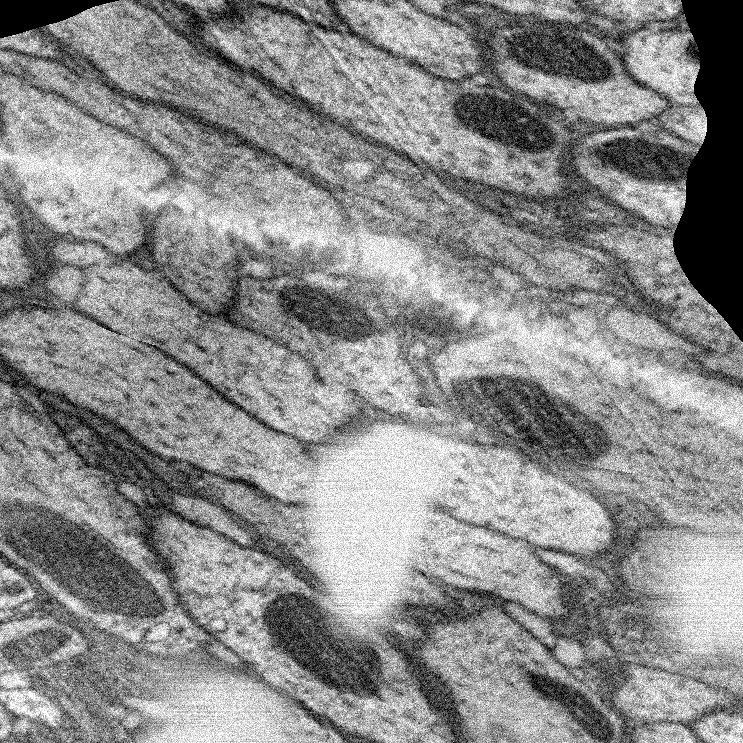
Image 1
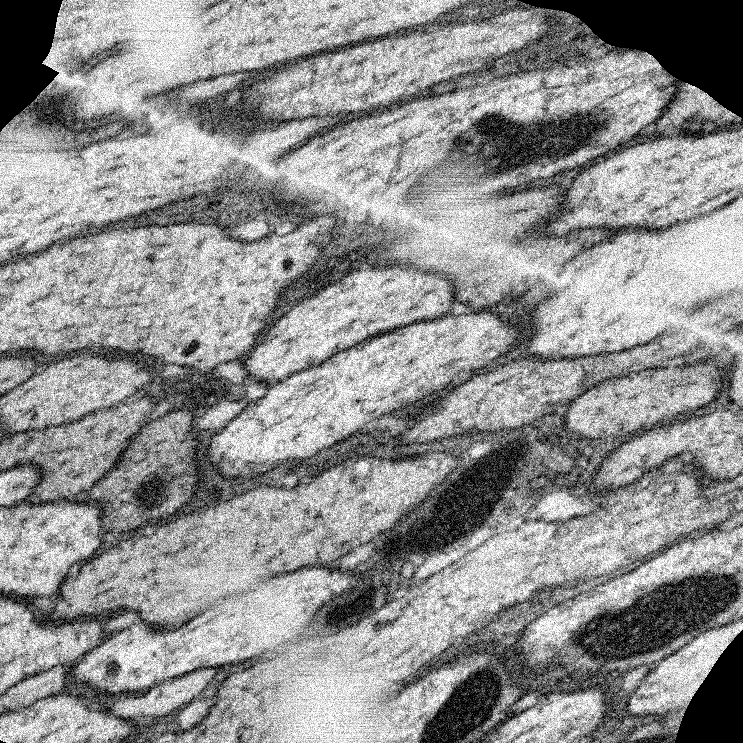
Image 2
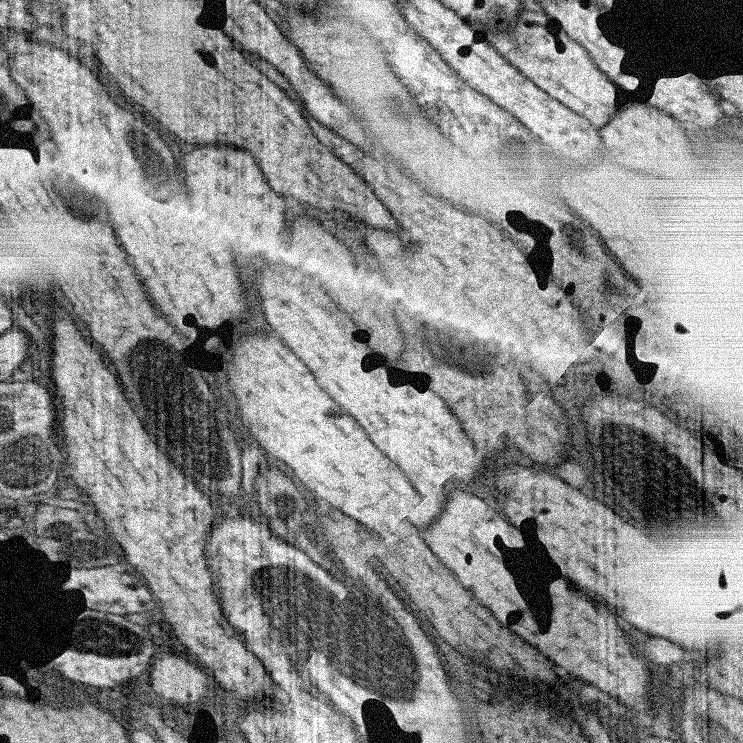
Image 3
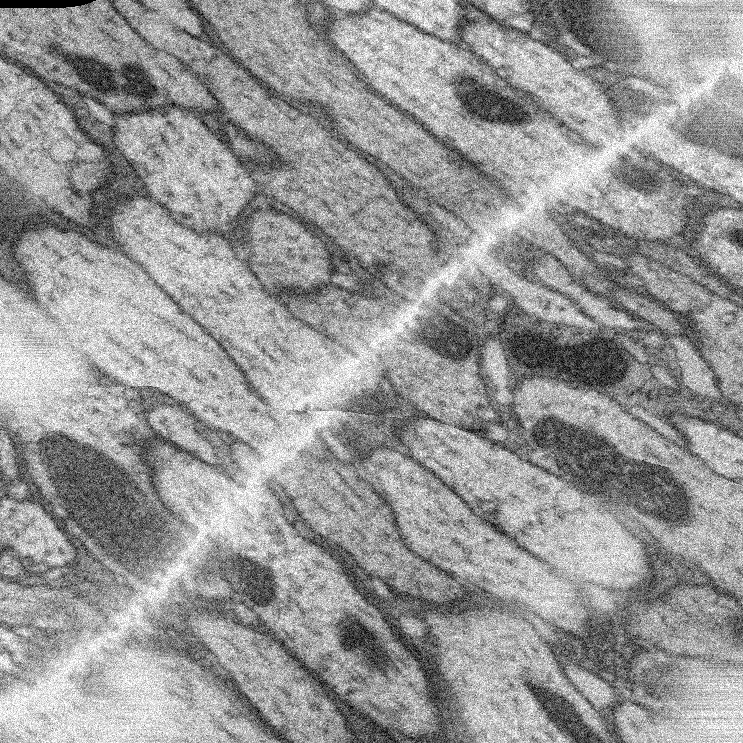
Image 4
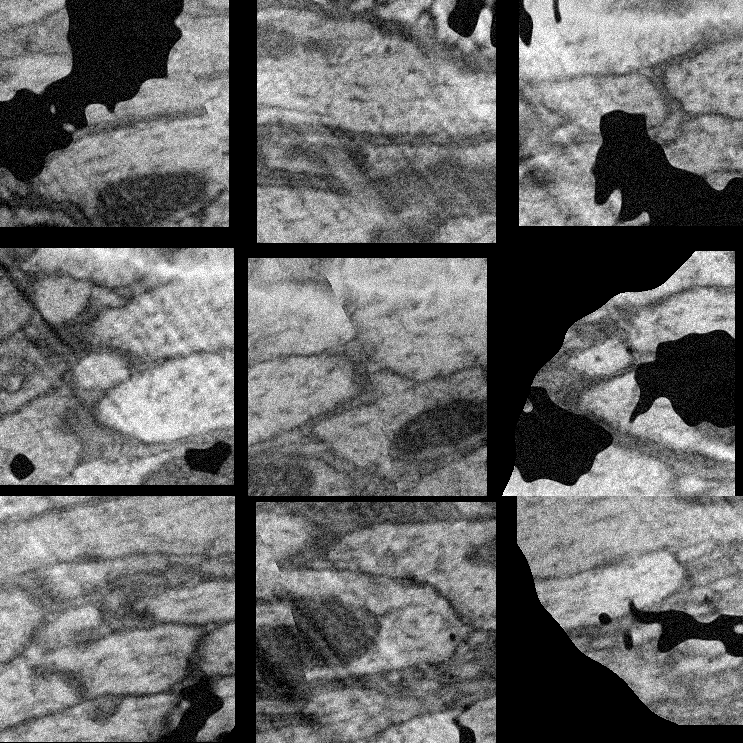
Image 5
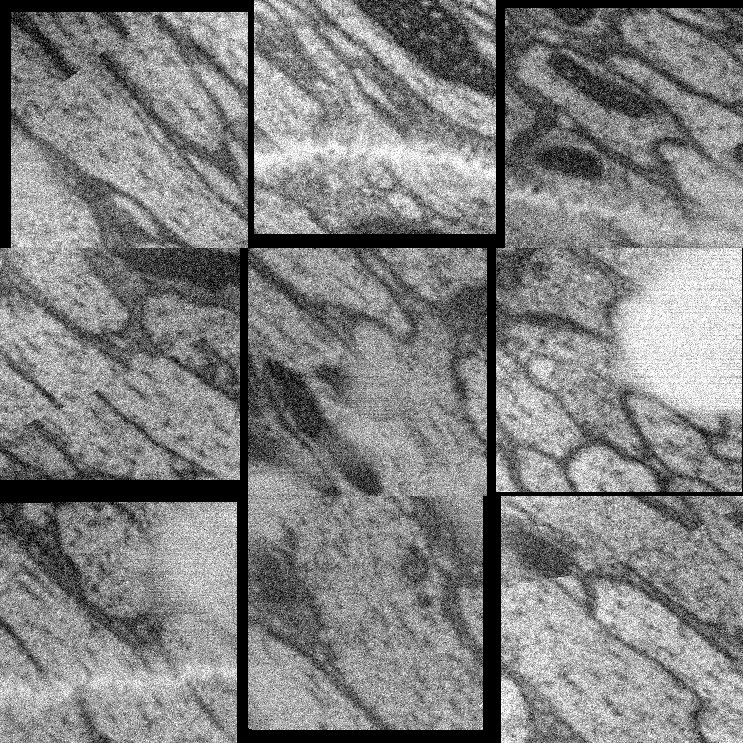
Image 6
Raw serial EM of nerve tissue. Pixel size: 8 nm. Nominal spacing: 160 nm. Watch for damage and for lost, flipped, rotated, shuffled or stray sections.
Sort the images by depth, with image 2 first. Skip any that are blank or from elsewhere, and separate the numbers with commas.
2, 6, 4, 1, 5, 3

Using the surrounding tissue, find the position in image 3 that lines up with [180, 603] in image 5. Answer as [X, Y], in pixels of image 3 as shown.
[431, 28]

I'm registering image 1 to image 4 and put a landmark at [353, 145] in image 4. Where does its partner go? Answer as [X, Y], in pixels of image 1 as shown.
[194, 120]

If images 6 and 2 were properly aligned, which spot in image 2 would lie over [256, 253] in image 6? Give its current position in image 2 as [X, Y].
[585, 164]

